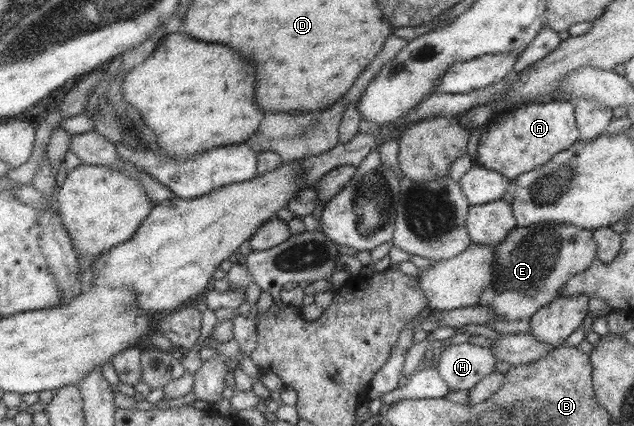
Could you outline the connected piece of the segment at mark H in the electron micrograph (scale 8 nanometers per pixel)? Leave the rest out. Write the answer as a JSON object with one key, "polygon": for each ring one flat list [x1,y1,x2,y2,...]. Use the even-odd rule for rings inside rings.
{"polygon":[[463,343,449,346,440,355,438,372,453,390,473,389,497,369,497,359,489,347]]}

